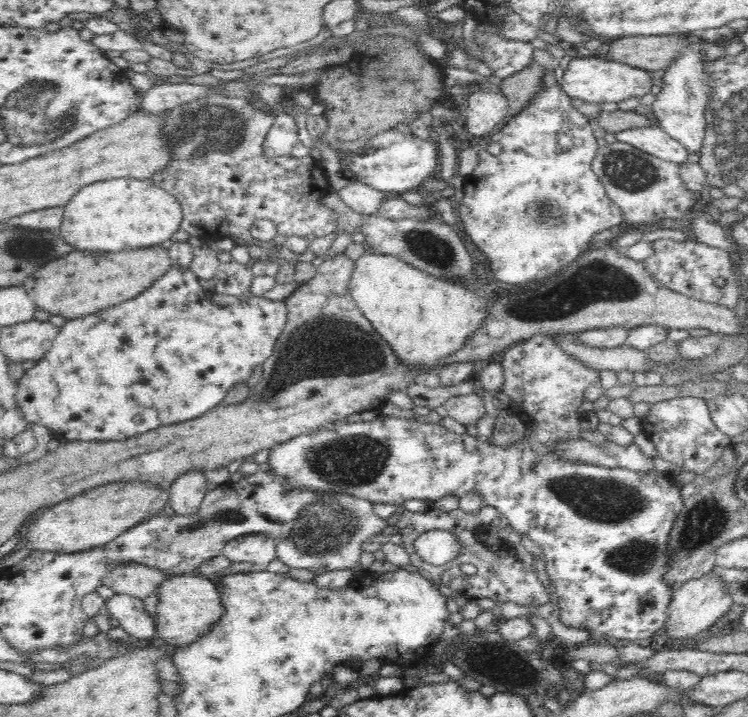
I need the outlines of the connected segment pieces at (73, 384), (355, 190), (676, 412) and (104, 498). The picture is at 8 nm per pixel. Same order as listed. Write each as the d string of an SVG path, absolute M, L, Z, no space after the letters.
M172 263L170 270L165 275L158 277L154 284L150 285L140 295L125 300L122 304L105 308L97 313L66 321L61 326L54 339L52 348L46 355L38 360L36 366L27 370L20 381L17 381L17 402L21 406L22 415L33 425L46 426L56 437L63 442L128 440L142 435L150 430L162 428L172 424L194 420L205 415L206 412L220 406L226 398L228 390L238 384L246 384L251 377L253 368L264 366L266 360L272 356L274 345L285 327L287 321L287 308L284 300L268 300L263 296L253 295L246 300L240 300L228 307L218 305L211 300L210 294L202 289L199 278L189 268Z
M360 181L344 186L339 190L340 198L358 214L376 215L380 205L389 198L390 194L376 190Z
M683 395L654 403L651 405L649 414L641 420L648 428L646 435L656 447L657 456L680 466L682 470L695 472L696 475L712 468L712 465L723 455L724 450L732 445L731 438L716 429L707 401L696 398L696 396Z
M139 480L111 481L38 512L36 520L30 526L23 527L19 547L74 553L102 546L136 524L142 524L146 518L163 512L169 499L168 489L158 485Z

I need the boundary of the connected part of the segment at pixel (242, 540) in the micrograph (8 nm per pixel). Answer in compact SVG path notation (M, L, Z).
M263 533L242 535L223 546L223 555L231 562L252 562L263 568L277 558L276 541Z

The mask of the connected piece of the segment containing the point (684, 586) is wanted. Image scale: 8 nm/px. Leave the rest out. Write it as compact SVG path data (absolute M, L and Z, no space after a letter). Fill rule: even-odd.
M710 571L700 578L692 578L678 585L673 591L669 604L669 616L665 624L667 634L676 640L694 640L698 634L704 634L718 618L722 618L732 606L732 591L727 590L725 582Z

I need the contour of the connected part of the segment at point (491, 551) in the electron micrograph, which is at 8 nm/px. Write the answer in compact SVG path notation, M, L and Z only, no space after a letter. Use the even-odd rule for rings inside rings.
M482 502L480 511L477 514L466 514L464 510L458 508L452 512L444 512L444 510L433 509L421 514L418 512L409 512L404 509L399 509L390 520L398 533L403 536L403 547L408 551L410 562L417 566L421 572L425 573L428 578L433 581L433 584L450 593L463 595L468 600L476 597L492 598L494 601L516 602L516 604L524 604L533 608L533 613L542 614L542 610L548 606L550 595L546 592L544 585L538 579L536 573L536 561L534 555L524 549L522 542L522 535L512 528L512 525L506 522L506 518L499 513L494 506L487 506ZM429 530L448 530L452 532L454 537L463 547L463 551L456 555L450 562L446 562L442 566L436 566L428 562L424 562L420 556L417 555L414 541L425 532ZM462 564L473 564L477 568L476 574L466 576L460 571Z

